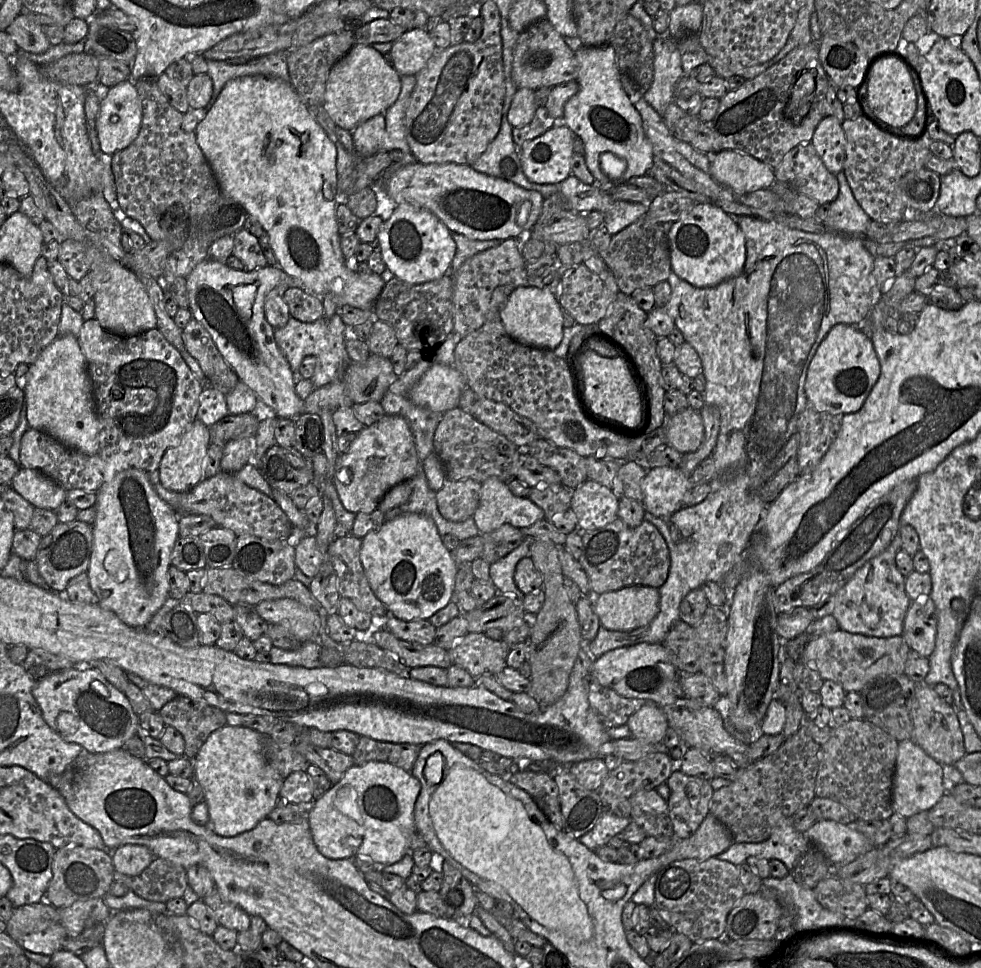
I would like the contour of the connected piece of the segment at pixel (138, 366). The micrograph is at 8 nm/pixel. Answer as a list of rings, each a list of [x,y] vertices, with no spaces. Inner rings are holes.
[[[93,318],[84,321],[78,334],[78,343],[85,356],[88,374],[91,382],[92,393],[95,401],[95,410],[99,422],[99,449],[94,455],[87,455],[75,449],[69,448],[48,433],[33,428],[28,428],[21,439],[20,443],[20,462],[22,467],[35,469],[57,482],[66,492],[69,490],[79,489],[86,492],[97,493],[102,485],[110,481],[116,474],[129,468],[136,468],[145,472],[152,472],[158,469],[160,461],[165,452],[176,446],[183,434],[190,425],[196,420],[199,397],[205,384],[198,380],[193,374],[181,353],[175,348],[164,335],[156,328],[147,330],[137,335],[117,335],[105,330],[99,322]]]

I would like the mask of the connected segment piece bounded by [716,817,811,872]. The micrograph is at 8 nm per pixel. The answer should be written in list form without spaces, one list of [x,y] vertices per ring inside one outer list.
[[[786,817],[774,826],[767,840],[759,843],[732,843],[716,858],[736,866],[745,864],[751,856],[775,859],[781,861],[791,872],[796,860],[809,849],[810,844],[804,834],[794,828],[792,817]]]

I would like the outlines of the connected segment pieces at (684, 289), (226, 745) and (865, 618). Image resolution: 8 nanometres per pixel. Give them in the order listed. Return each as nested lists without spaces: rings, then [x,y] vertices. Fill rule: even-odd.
[[[843,172],[835,174],[839,182],[839,194],[837,198],[829,204],[829,210],[824,222],[827,228],[823,233],[809,233],[792,229],[779,221],[762,220],[752,216],[742,215],[735,217],[737,224],[743,231],[746,241],[746,261],[742,272],[728,280],[723,281],[715,287],[699,288],[687,281],[681,279],[675,273],[671,273],[667,282],[671,286],[671,298],[667,305],[662,308],[672,317],[675,327],[678,328],[685,339],[698,353],[702,363],[702,374],[706,379],[706,387],[703,392],[705,404],[713,406],[719,412],[719,433],[715,447],[711,453],[711,458],[716,469],[716,479],[718,479],[718,488],[715,488],[702,502],[694,506],[683,506],[667,518],[670,535],[675,544],[669,543],[668,549],[670,554],[670,569],[666,581],[659,589],[659,610],[656,616],[647,625],[628,631],[609,630],[601,626],[596,637],[587,643],[590,654],[593,658],[599,658],[606,652],[625,646],[631,646],[639,643],[662,643],[667,636],[671,627],[680,619],[680,604],[684,597],[692,590],[700,588],[708,581],[720,583],[738,562],[742,561],[746,552],[750,549],[754,535],[762,520],[767,504],[757,494],[757,489],[767,480],[765,472],[777,457],[787,441],[797,434],[797,419],[800,413],[810,404],[808,404],[804,384],[808,365],[813,358],[819,344],[827,335],[832,327],[838,324],[858,326],[865,322],[871,309],[878,303],[881,297],[881,290],[876,284],[872,275],[875,257],[866,248],[864,238],[865,231],[872,220],[863,210],[855,199],[849,183]]]
[[[226,725],[207,738],[193,759],[193,776],[203,788],[209,826],[217,835],[233,837],[252,830],[280,799],[284,778],[265,755],[265,736],[244,726]]]
[[[897,534],[884,552],[865,563],[837,591],[832,615],[842,630],[880,638],[902,635],[904,619],[912,600],[905,591],[905,576],[895,563],[896,554],[901,549],[902,541]]]

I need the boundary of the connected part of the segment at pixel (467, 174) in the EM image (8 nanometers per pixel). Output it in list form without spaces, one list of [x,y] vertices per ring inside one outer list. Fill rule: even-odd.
[[[457,163],[405,165],[387,179],[386,191],[396,205],[410,204],[429,210],[452,233],[473,240],[524,239],[536,224],[544,200],[537,191]]]

